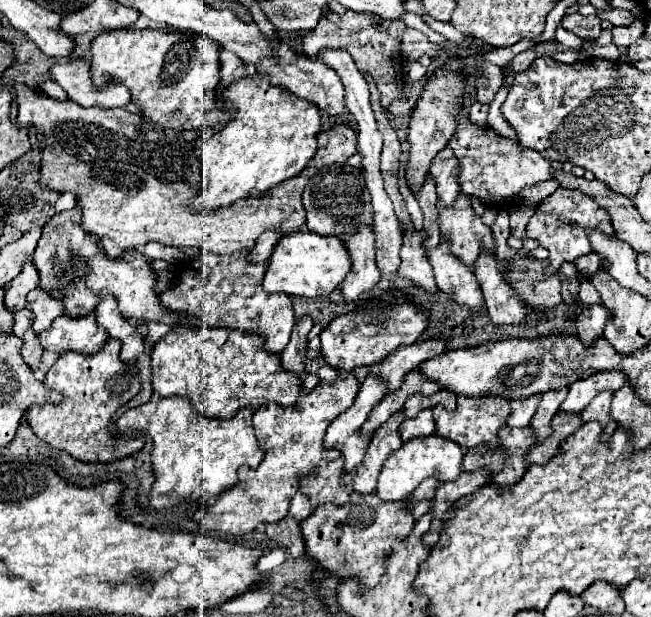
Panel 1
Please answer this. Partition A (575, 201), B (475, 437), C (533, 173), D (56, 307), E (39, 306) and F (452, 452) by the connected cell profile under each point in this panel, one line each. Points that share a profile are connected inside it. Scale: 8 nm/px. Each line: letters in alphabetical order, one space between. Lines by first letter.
A
B
C
D E
F

